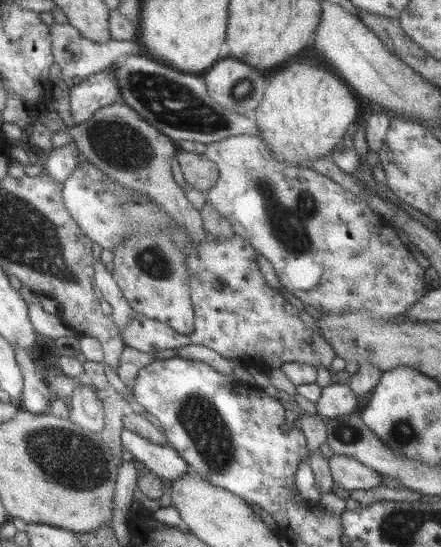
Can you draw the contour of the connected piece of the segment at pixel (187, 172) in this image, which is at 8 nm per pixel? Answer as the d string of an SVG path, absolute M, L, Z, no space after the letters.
M180 150L176 157L181 165L185 181L196 190L206 193L217 183L219 169L204 154Z

